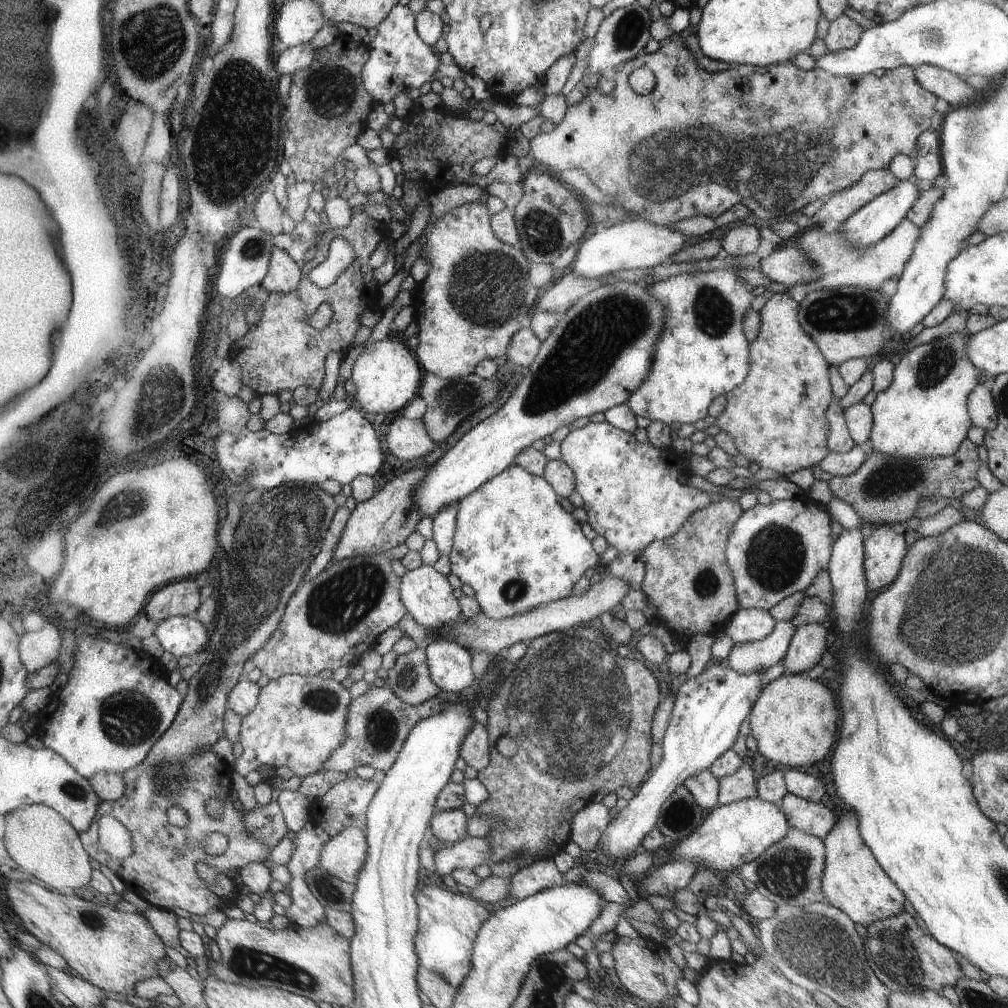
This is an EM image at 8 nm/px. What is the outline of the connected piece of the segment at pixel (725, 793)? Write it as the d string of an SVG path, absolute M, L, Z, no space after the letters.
M749 762L741 764L741 768L733 776L719 780L719 798L717 798L719 806L727 806L739 800L749 800L755 796L757 796L757 782L753 778Z

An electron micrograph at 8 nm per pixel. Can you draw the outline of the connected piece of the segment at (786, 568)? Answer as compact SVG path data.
M805 492L791 500L771 500L767 506L755 504L753 508L745 510L737 520L733 534L729 534L729 544L725 548L725 556L729 560L729 568L733 572L737 588L737 610L769 612L769 608L785 596L791 596L793 592L803 592L803 588L807 588L813 582L815 574L821 568L829 568L829 552L833 552L831 542L833 540L829 530L829 516Z

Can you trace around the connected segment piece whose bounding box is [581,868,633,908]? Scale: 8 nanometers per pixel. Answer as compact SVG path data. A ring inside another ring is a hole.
M597 868L585 872L581 876L581 884L587 886L587 888L591 888L593 892L601 892L601 896L607 902L617 902L617 904L621 904L625 908L633 906L633 900L629 900L627 892L621 888L621 880L611 878L605 872L597 872Z

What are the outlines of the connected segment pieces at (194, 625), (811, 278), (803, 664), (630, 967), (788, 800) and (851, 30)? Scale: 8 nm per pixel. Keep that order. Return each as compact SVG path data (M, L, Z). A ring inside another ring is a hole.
M195 616L169 618L161 624L157 624L155 636L159 638L163 650L175 654L177 658L197 654L197 652L205 650L211 642L209 630Z
M787 244L777 246L767 258L759 262L759 270L767 274L773 282L781 282L785 288L789 286L807 286L819 278L813 262L799 250Z
M797 624L797 634L793 634L793 640L789 644L789 650L785 654L783 668L785 674L805 674L805 670L819 664L825 650L825 636L829 634L829 626L821 624Z
M617 938L617 942L611 946L611 956L615 962L615 972L619 978L619 984L629 996L637 996L645 1000L647 1004L651 1002L663 1002L667 998L677 998L677 980L681 980L681 970L673 964L673 960L667 956L667 952L661 946L655 946L655 950L647 946L635 944L631 938Z
M789 792L781 798L777 806L783 810L783 814L787 816L793 828L799 828L821 840L829 834L829 830L835 824L831 810L827 810L823 804L811 804L809 800L789 794Z
M841 14L839 18L835 18L829 24L829 30L827 30L827 36L823 38L823 42L825 42L829 52L851 50L853 46L857 46L857 42L861 40L863 32L865 30L861 30L859 24L855 24L851 18Z

